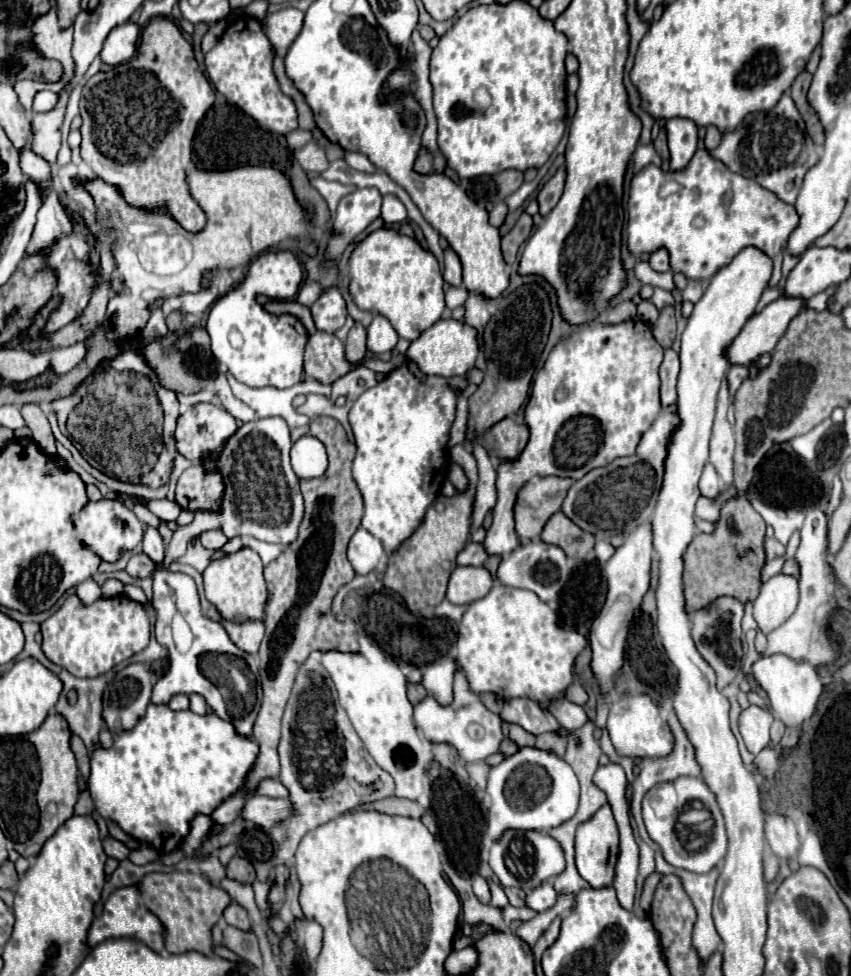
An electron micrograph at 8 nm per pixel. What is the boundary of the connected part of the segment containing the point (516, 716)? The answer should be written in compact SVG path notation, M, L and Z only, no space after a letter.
M530 698L508 700L502 708L502 718L506 722L522 726L526 732L530 732L534 736L560 728L558 720L546 708L542 708L538 702L534 702Z

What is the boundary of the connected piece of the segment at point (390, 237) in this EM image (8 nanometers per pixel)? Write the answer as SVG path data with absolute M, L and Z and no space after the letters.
M378 228L372 234L368 234L364 240L356 244L356 248L350 254L348 260L348 290L354 298L356 306L364 312L378 312L390 320L398 336L406 340L414 340L422 330L430 328L434 322L440 320L444 312L444 280L440 272L440 264L436 256L422 248L422 244L416 238L404 236L398 230L392 228Z

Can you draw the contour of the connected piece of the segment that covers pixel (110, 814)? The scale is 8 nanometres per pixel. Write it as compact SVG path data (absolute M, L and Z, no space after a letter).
M150 704L146 716L134 730L116 736L110 750L98 748L90 760L90 796L98 814L114 820L126 834L148 840L158 852L170 852L188 834L188 822L196 814L208 814L228 796L232 796L246 780L258 756L258 744L236 736L232 724L216 720L216 716L198 716L192 710L174 712L166 704Z

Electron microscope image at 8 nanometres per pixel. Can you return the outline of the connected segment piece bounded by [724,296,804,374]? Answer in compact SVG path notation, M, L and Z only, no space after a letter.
M780 296L778 300L774 300L772 304L768 304L762 312L754 314L754 316L744 324L744 328L740 330L740 334L736 336L736 340L726 348L724 356L728 358L728 362L730 362L732 366L734 366L734 364L738 364L738 366L748 366L750 372L756 374L756 372L758 372L756 362L760 360L760 356L764 356L764 354L768 354L768 352L774 350L774 346L776 346L776 342L780 340L780 336L784 334L786 326L790 324L790 320L798 314L798 310L800 310L802 306L804 306L804 300L788 300L788 298Z

